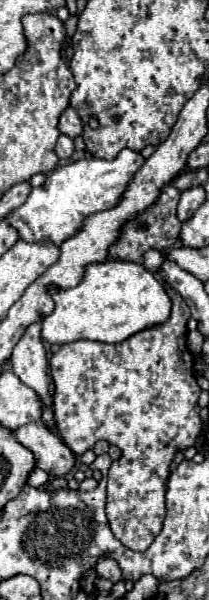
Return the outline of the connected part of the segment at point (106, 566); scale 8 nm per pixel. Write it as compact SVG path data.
M109 558L99 560L99 562L97 562L97 566L95 566L95 572L97 572L97 576L99 576L99 578L107 578L107 580L111 580L113 584L117 584L117 582L121 582L121 580L123 580L121 570L119 570L119 566L117 566L117 562L113 562L113 560L109 560Z

